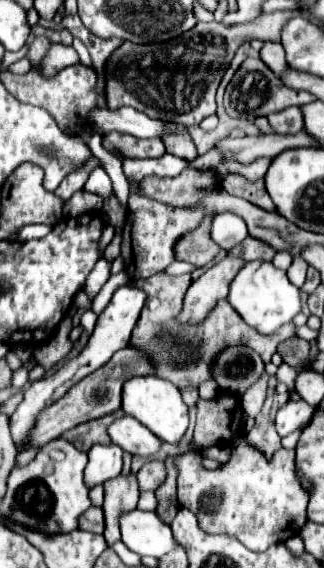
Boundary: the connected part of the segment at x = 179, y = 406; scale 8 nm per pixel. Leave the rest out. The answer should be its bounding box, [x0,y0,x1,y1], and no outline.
[123,376,189,444]

